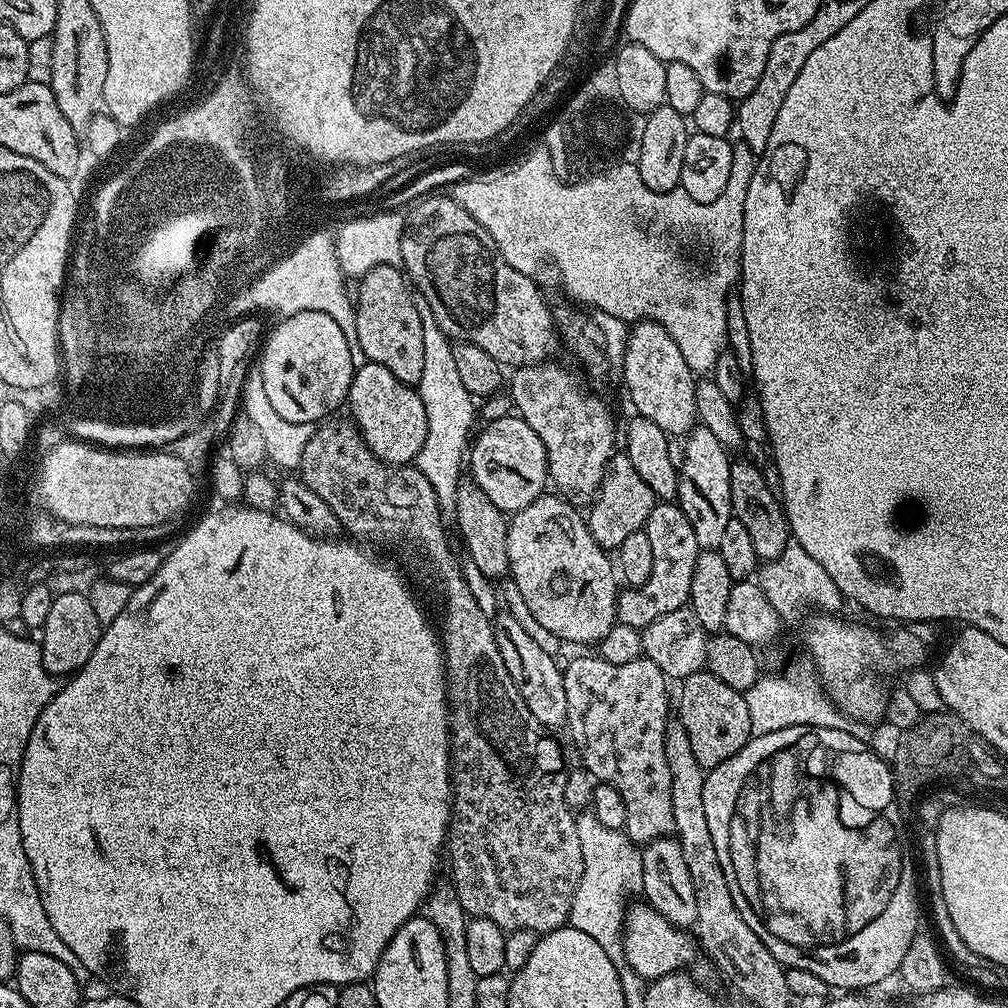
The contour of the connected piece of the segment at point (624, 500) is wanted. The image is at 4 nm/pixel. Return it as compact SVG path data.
M614 454L606 462L602 482L591 501L592 509L586 512L588 529L594 542L598 542L598 546L605 550L620 549L622 541L629 534L643 529L650 510L657 502L650 486L646 486L646 482L642 482L638 470L634 470L630 458L623 454Z

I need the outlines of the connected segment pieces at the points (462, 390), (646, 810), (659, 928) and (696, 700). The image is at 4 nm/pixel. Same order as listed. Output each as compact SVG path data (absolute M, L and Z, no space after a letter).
M416 300L416 309L422 318L422 378L418 391L422 406L426 406L426 442L416 455L414 466L434 488L441 515L450 520L455 517L457 488L462 479L462 456L464 454L465 457L469 447L470 437L473 435L472 423L476 416L478 420L478 404L466 390L466 386L462 386L458 369L454 366L453 341L436 325L434 314L424 300Z
M593 654L593 656L576 656L567 665L562 668L564 674L564 685L566 686L566 732L572 735L572 740L576 743L576 748L580 751L580 760L584 763L584 768L593 776L593 781L601 784L609 784L614 786L614 790L618 790L618 794L622 794L622 802L626 802L626 829L629 838L633 844L643 846L660 840L664 836L670 836L675 833L676 826L674 824L674 801L670 798L670 790L672 782L670 780L670 762L666 760L666 742L664 735L668 733L670 727L670 719L668 720L668 687L670 681L664 675L662 670L658 670L658 666L654 666L654 662L650 662L647 658L641 658L634 662L622 662L615 664L614 662L606 662L603 656Z
M646 902L633 903L624 918L624 957L628 965L639 974L645 982L657 980L671 972L687 969L688 964L698 956L698 944L691 931L675 928L658 910L654 910Z
M701 670L687 676L679 685L680 716L678 722L690 738L690 750L705 770L717 768L722 762L734 758L742 746L752 739L749 707L743 692L728 686L712 672Z

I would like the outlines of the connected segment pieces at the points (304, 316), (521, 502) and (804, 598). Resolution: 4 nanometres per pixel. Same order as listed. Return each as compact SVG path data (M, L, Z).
M298 312L283 317L272 333L267 333L263 341L264 353L260 356L258 369L261 372L266 395L286 422L302 422L315 425L325 418L331 417L336 407L343 405L348 398L350 382L354 371L354 361L350 358L350 346L346 346L346 334L338 327L338 322L330 318L330 314L321 312Z
M509 414L497 420L490 420L483 426L485 428L481 430L480 437L478 437L478 432L470 444L471 479L475 480L476 485L484 491L486 498L490 498L490 502L494 502L494 506L498 506L498 510L502 510L505 514L511 514L530 506L530 502L545 495L547 488L544 487L549 487L550 484L548 455L546 446L542 446L542 438L538 438L538 434L534 434L534 430L530 430L528 423L519 414Z
M789 537L786 548L778 558L765 561L759 567L756 581L766 598L770 599L770 604L782 616L806 606L818 606L817 609L823 613L838 614L846 602L834 578L792 537Z

